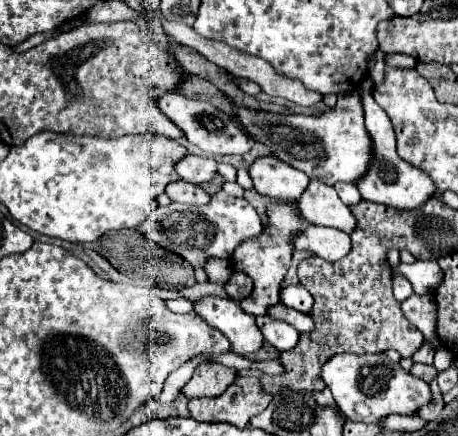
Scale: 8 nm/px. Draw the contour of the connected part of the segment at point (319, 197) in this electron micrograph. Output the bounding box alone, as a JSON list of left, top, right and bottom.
[297,180,357,234]

